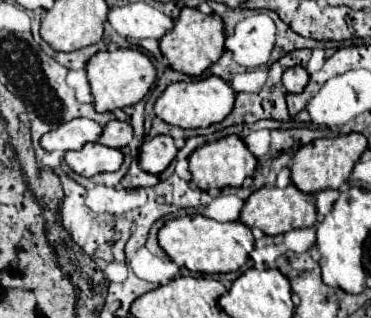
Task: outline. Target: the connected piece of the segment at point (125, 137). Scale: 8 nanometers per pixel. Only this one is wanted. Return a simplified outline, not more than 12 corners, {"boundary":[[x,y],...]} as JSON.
{"boundary":[[110,121],[100,143],[122,149],[132,141],[126,121]]}

